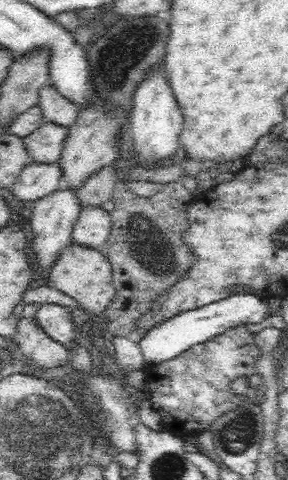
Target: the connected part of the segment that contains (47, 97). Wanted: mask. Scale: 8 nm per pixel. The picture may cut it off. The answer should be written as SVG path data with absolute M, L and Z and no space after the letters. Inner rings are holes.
M51 84L39 90L38 105L43 113L44 123L51 122L65 127L75 122L80 113L80 108L63 98Z

